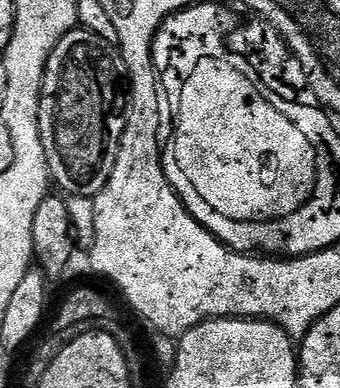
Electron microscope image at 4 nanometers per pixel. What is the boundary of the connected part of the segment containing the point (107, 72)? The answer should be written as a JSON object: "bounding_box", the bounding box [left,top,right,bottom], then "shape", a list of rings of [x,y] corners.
{"bounding_box":[40,27,129,199],"shape":[[[77,27],[61,39],[58,47],[54,47],[42,83],[40,130],[51,180],[55,184],[57,181],[65,189],[65,194],[95,199],[106,187],[110,171],[114,171],[114,159],[118,159],[118,147],[126,127],[129,92],[128,68],[113,42],[98,39],[98,35],[90,30]]]}

